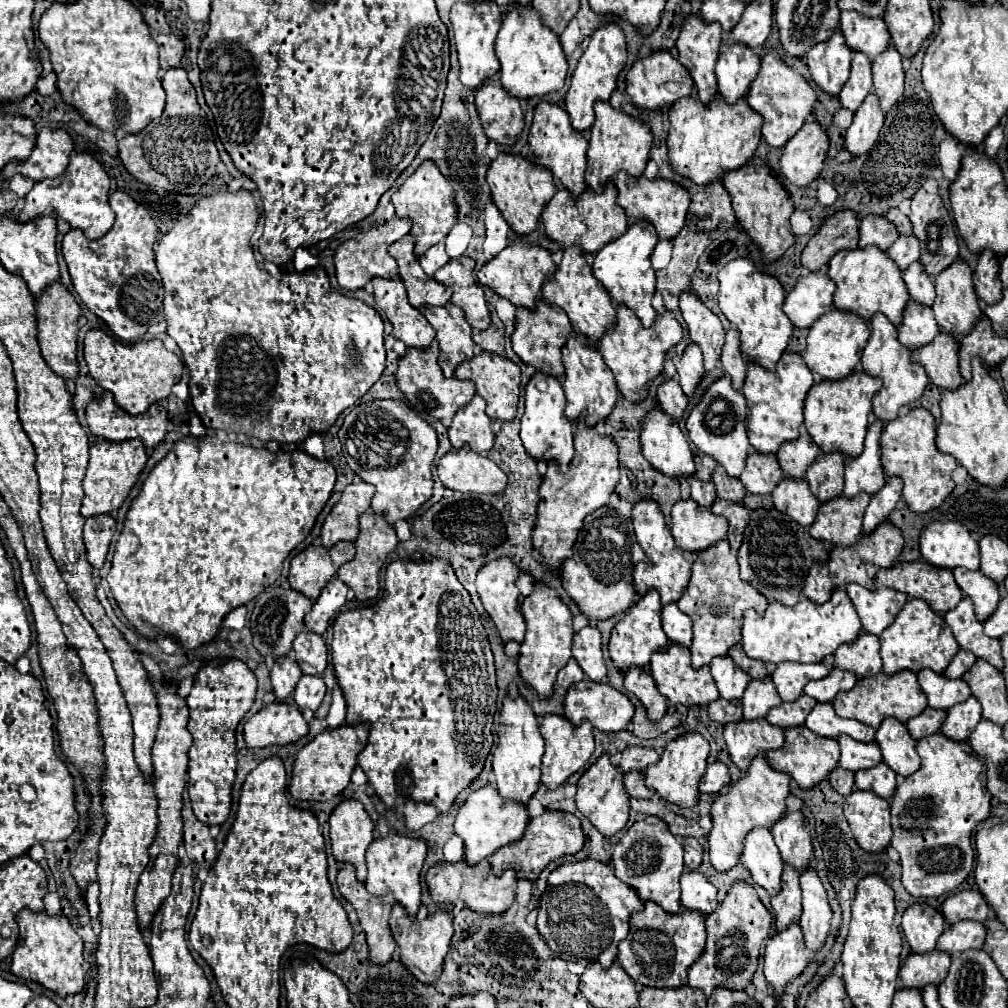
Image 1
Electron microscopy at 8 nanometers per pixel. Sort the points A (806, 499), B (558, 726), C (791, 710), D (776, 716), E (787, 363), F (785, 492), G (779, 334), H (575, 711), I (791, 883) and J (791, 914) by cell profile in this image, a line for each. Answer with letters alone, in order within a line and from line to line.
A F
B
C D
E
G
H
I J

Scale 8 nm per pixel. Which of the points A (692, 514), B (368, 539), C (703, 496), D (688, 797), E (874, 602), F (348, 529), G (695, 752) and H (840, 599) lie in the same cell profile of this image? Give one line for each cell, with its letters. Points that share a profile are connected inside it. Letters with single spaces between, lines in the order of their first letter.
A
B
C
D G
E
F
H

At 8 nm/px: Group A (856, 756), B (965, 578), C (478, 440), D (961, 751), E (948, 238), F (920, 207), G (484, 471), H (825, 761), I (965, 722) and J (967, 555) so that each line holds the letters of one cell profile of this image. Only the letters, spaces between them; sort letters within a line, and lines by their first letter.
A
B
C
D
E F
G
H
I
J

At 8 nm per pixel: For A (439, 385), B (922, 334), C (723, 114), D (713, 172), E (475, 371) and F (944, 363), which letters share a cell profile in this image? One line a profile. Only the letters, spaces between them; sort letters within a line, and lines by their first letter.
A
B
C D
E
F

